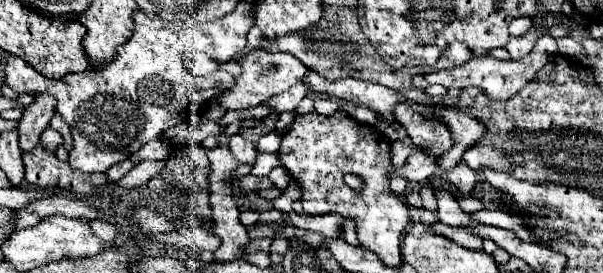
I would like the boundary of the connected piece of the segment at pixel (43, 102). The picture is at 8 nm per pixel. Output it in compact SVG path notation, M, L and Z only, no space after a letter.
M40 94L36 102L26 106L22 118L18 120L18 134L20 134L20 150L30 152L38 142L42 130L50 124L54 116L56 100L48 94Z

